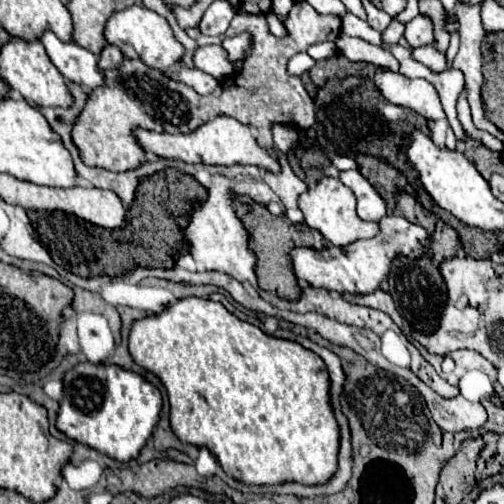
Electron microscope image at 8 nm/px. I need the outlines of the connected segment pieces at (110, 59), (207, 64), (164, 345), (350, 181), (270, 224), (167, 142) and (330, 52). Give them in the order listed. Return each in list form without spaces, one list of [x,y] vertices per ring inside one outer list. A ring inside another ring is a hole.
[[[105,46],[103,50],[101,50],[101,54],[99,54],[99,68],[101,70],[105,70],[105,68],[115,68],[115,66],[119,66],[119,62],[123,60],[123,54],[121,54],[121,50],[117,48],[117,46]]]
[[[199,46],[193,52],[193,62],[195,62],[195,68],[199,68],[219,80],[225,80],[233,74],[233,66],[227,60],[225,50],[221,46]]]
[[[185,298],[185,300],[177,300],[177,302],[169,304],[159,314],[151,314],[141,320],[135,320],[131,326],[131,332],[129,332],[129,352],[139,366],[155,372],[159,376],[159,380],[163,382],[167,396],[169,396],[169,422],[171,422],[175,436],[181,442],[209,448],[217,456],[225,474],[233,476],[235,480],[241,480],[245,484],[279,484],[279,482],[287,482],[287,480],[295,480],[295,482],[303,482],[303,484],[321,484],[321,482],[327,482],[333,476],[333,472],[337,470],[339,428],[337,428],[337,422],[333,418],[333,410],[329,404],[327,366],[315,352],[303,348],[299,342],[265,334],[261,328],[253,326],[251,322],[239,320],[221,302],[213,302],[213,300],[205,300],[205,298]]]
[[[343,170],[339,172],[339,180],[353,190],[357,196],[357,216],[361,220],[379,222],[385,216],[385,200],[377,194],[377,190],[359,174],[359,170]]]
[[[239,196],[239,206],[237,206],[237,216],[241,216],[241,222],[245,228],[249,228],[249,236],[253,236],[253,252],[257,252],[257,284],[263,290],[269,290],[277,294],[279,298],[297,298],[299,294],[299,284],[295,280],[293,268],[291,268],[291,258],[289,250],[293,246],[311,246],[311,248],[323,248],[327,242],[323,242],[323,236],[317,230],[311,230],[303,224],[291,224],[285,216],[273,216],[265,206],[253,202],[249,196]]]
[[[217,116],[205,124],[201,124],[201,128],[189,132],[189,134],[167,134],[167,132],[149,132],[143,128],[135,128],[133,130],[135,140],[151,154],[155,156],[163,156],[163,158],[177,158],[189,164],[255,164],[261,168],[267,168],[271,172],[279,172],[279,162],[257,144],[257,140],[253,138],[251,130],[229,118],[229,116]]]
[[[321,42],[321,44],[317,44],[317,46],[311,46],[308,48],[307,54],[311,56],[311,58],[315,58],[315,60],[324,60],[332,57],[337,51],[337,47],[334,42]]]

